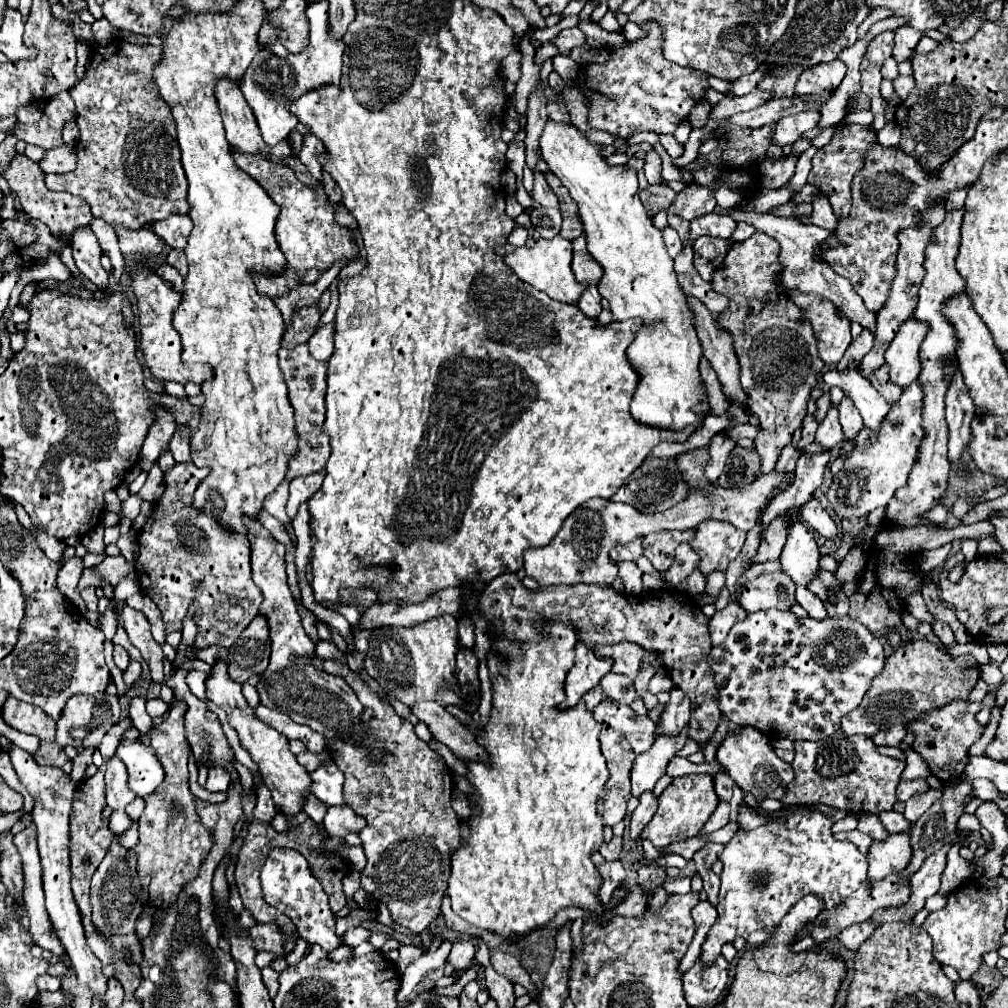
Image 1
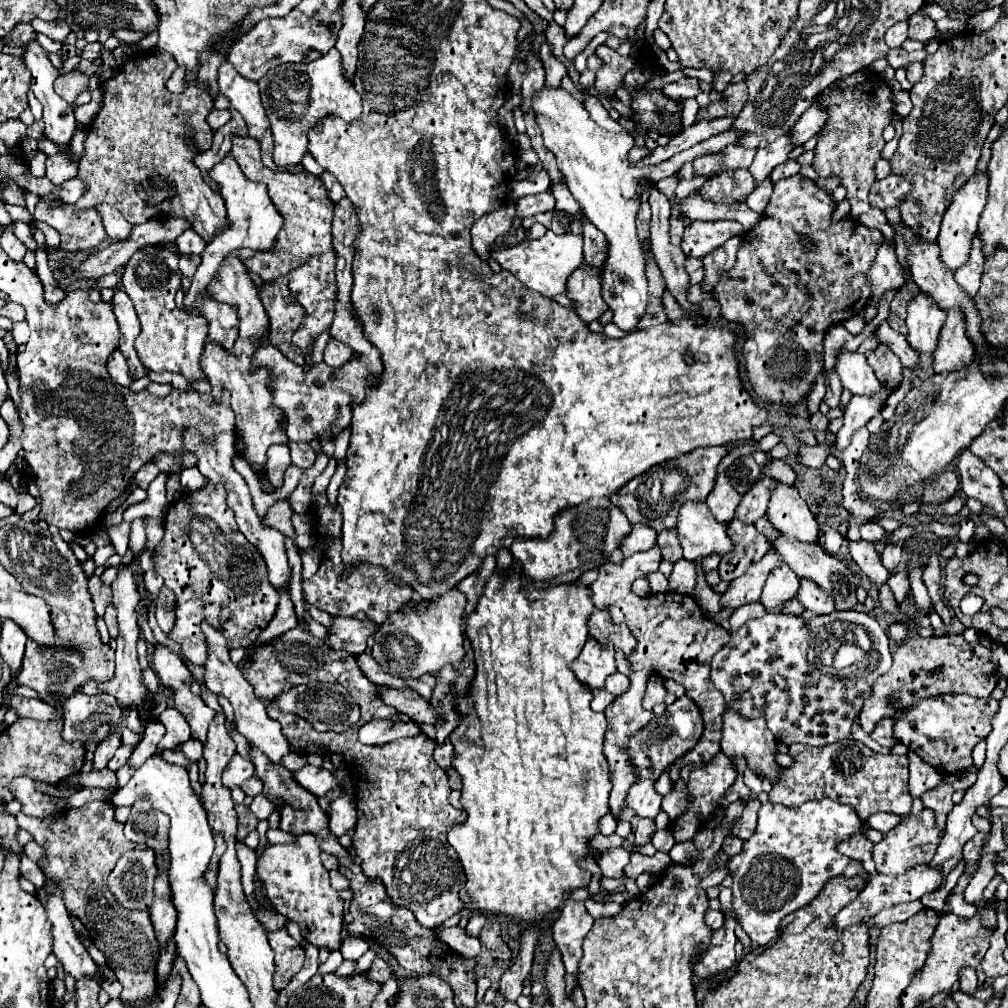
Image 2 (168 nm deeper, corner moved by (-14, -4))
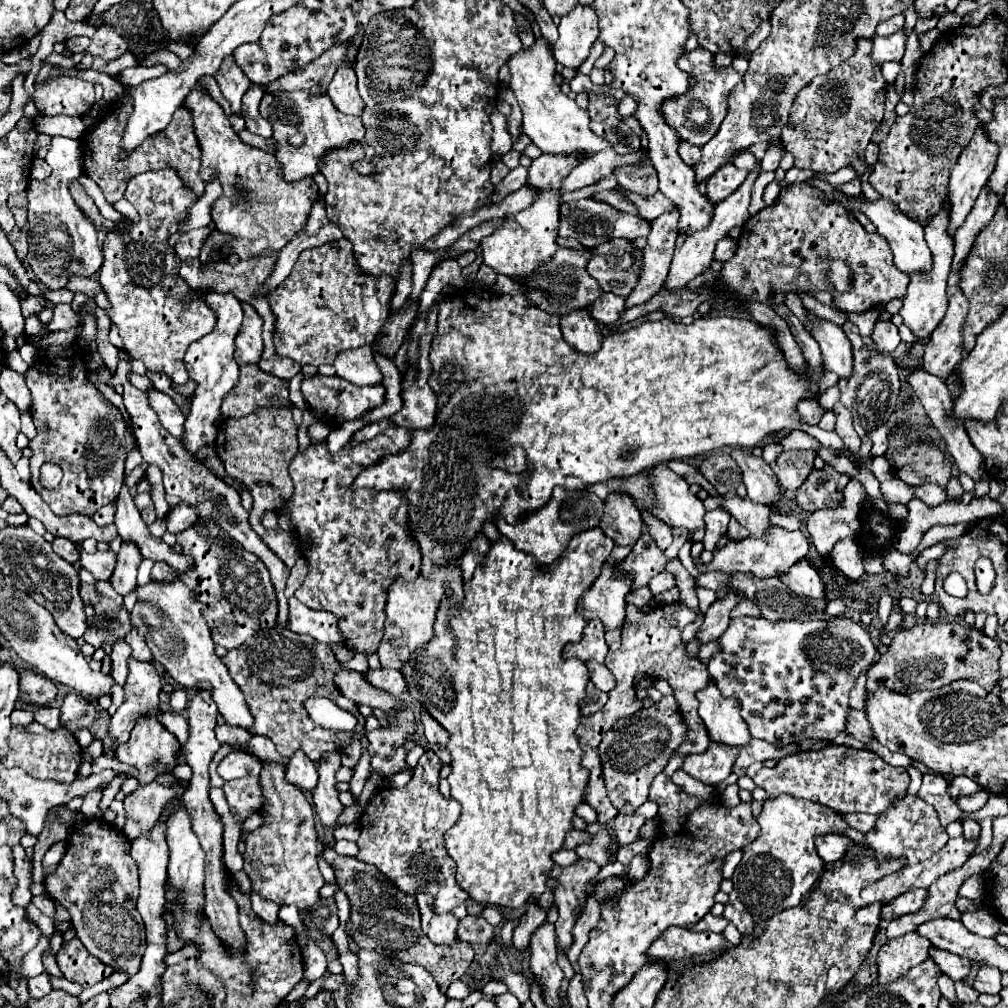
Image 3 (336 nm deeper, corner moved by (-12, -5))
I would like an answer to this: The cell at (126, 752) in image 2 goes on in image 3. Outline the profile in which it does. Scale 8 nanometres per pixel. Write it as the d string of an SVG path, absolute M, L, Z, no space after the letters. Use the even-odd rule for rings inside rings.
M97 789L88 793L83 798L81 813L85 818L93 818L99 809L99 803L102 798L102 790Z

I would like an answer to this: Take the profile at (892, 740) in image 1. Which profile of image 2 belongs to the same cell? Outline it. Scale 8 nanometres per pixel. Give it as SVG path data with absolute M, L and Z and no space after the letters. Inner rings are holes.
M882 719L882 723L874 727L874 731L870 733L870 737L876 743L880 743L882 747L894 747L896 739L892 737L892 719Z

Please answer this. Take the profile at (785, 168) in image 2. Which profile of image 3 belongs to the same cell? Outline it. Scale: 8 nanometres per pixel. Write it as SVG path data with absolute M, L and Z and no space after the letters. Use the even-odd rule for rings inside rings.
M778 181L771 182L764 190L763 200L767 206L774 204L780 193L780 183Z

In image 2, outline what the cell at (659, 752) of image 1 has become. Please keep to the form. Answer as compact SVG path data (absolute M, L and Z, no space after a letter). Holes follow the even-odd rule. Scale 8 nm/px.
M636 781L630 791L628 791L628 799L626 805L632 807L636 811L636 817L648 817L654 819L660 813L660 803L662 803L662 795L658 795L654 791L654 783L652 781Z

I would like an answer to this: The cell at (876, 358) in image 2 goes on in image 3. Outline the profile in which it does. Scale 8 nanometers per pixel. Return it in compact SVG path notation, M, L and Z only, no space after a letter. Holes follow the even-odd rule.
M890 320L876 322L872 340L874 340L878 352L882 352L882 354L892 354L896 350L896 346L902 342L898 336L898 328Z

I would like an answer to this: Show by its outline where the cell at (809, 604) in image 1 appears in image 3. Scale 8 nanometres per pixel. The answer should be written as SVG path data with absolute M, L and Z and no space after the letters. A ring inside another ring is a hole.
M800 560L798 564L794 564L794 568L790 568L790 572L786 576L780 576L780 580L798 596L826 600L824 582L822 582L820 574L806 560Z

